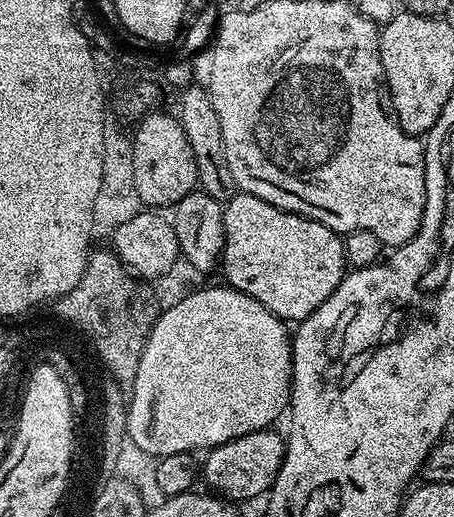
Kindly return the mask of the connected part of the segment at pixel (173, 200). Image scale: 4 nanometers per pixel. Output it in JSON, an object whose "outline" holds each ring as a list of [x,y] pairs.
{"outline":[[[152,117],[140,129],[136,140],[136,182],[148,207],[175,207],[197,188],[194,151],[190,151],[186,131],[176,128],[167,117]]]}

